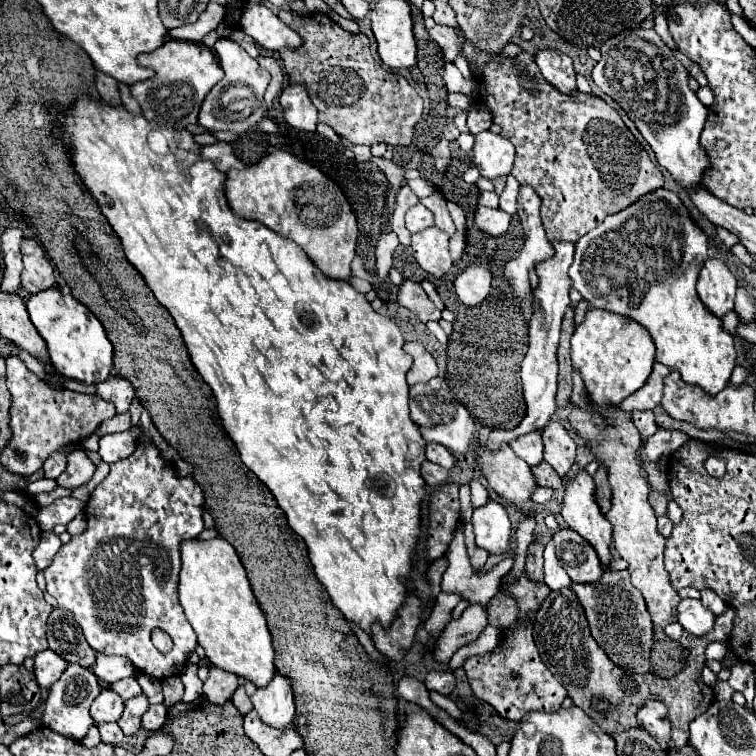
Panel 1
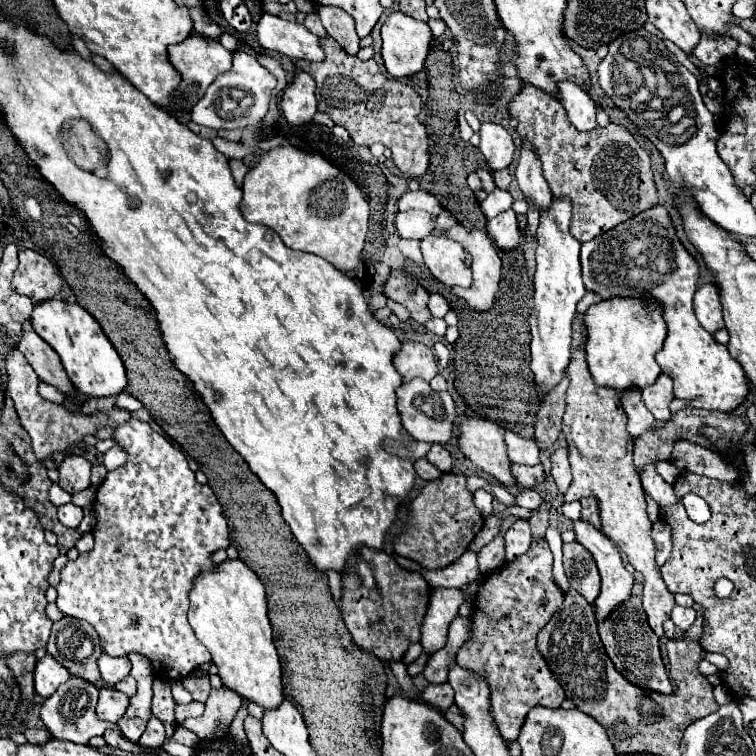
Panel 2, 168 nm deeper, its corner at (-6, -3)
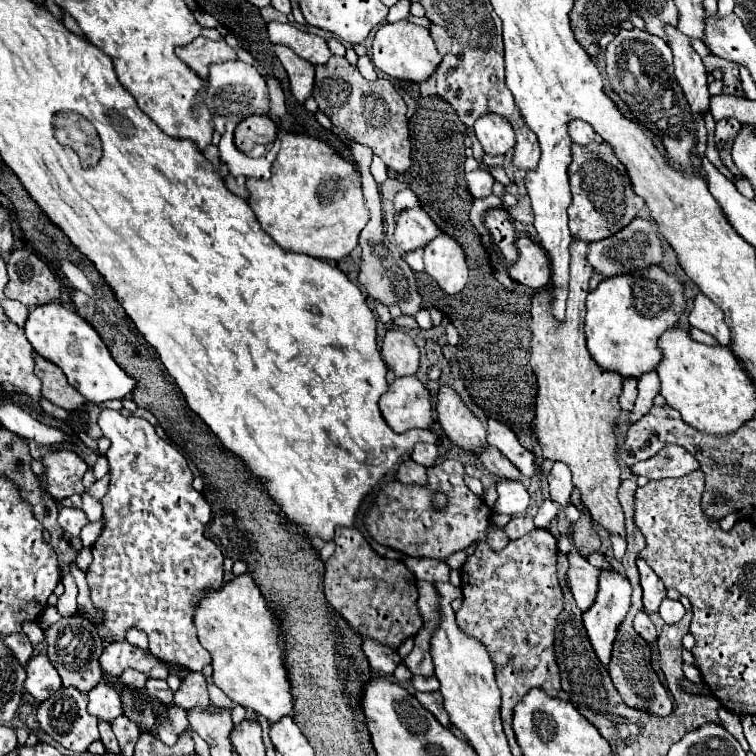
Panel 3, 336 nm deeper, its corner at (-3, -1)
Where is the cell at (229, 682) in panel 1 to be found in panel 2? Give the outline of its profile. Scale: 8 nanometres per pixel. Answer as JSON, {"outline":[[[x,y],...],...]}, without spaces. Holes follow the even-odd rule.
{"outline":[[[226,687],[212,689],[206,703],[204,713],[196,719],[186,719],[184,727],[194,731],[200,739],[216,739],[226,735],[236,711],[242,705],[242,697]]]}

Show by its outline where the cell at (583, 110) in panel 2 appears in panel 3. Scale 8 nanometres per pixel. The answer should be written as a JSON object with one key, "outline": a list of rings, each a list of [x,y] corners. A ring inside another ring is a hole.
{"outline":[[[573,119],[573,121],[569,123],[569,135],[571,135],[571,139],[573,139],[575,143],[587,145],[587,143],[593,141],[595,131],[593,131],[593,127],[591,127],[589,123],[585,123],[585,121],[581,121],[581,119]]]}

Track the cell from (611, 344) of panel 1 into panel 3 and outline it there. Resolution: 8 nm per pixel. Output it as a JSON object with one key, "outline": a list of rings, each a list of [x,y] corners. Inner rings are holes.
{"outline":[[[645,269],[645,273],[625,273],[621,277],[603,279],[595,291],[587,295],[587,315],[585,315],[585,335],[587,335],[587,349],[593,361],[605,369],[615,371],[621,377],[641,377],[657,367],[661,359],[661,351],[657,349],[657,339],[669,327],[673,327],[685,309],[683,289],[681,283],[667,275],[663,269]]]}

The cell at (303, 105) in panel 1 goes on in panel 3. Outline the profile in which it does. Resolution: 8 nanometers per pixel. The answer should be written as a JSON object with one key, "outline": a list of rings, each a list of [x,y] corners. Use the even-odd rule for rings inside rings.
{"outline":[[[277,45],[275,53],[279,57],[279,61],[283,63],[289,81],[291,81],[291,93],[295,97],[297,103],[305,103],[311,97],[311,89],[313,89],[313,79],[315,79],[315,69],[309,61],[305,61],[303,57],[299,57],[297,53],[293,53],[287,47]]]}

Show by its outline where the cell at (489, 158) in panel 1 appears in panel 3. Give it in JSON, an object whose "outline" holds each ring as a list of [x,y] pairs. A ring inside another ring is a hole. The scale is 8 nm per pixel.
{"outline":[[[489,113],[487,117],[479,117],[473,129],[483,145],[485,155],[505,155],[515,145],[513,127],[495,113]]]}

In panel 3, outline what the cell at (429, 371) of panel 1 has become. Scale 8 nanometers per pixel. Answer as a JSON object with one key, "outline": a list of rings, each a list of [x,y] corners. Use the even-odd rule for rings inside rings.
{"outline":[[[387,331],[381,345],[381,355],[397,377],[415,375],[419,369],[419,349],[415,341],[403,331]]]}

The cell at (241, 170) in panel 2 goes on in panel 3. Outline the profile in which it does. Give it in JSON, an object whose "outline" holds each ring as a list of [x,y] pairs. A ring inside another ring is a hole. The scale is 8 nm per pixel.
{"outline":[[[227,175],[225,177],[225,185],[231,193],[247,199],[247,189],[245,189],[245,177],[233,177],[233,175]]]}

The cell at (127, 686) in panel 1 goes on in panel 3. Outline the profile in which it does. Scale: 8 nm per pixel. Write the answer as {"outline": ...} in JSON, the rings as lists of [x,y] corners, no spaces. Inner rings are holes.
{"outline":[[[127,669],[127,671],[119,677],[119,681],[121,681],[123,685],[127,685],[127,687],[133,687],[133,689],[143,689],[143,687],[145,687],[147,677],[145,677],[145,673],[141,673],[141,671]]]}

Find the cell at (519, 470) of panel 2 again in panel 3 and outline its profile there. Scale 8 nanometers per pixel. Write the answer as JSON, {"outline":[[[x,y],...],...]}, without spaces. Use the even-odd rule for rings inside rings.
{"outline":[[[493,447],[485,449],[485,455],[481,453],[481,465],[485,467],[487,473],[491,473],[499,479],[521,479],[523,477],[521,471],[517,471],[515,465],[509,459],[501,457],[501,453],[497,453],[497,449],[493,449]]]}

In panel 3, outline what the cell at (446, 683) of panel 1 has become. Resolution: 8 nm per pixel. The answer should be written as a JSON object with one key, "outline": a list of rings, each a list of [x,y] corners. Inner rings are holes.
{"outline":[[[435,691],[435,693],[415,693],[415,697],[419,699],[419,703],[425,709],[429,709],[439,719],[439,723],[443,727],[449,727],[449,715],[443,709],[443,697],[441,697],[439,691]]]}

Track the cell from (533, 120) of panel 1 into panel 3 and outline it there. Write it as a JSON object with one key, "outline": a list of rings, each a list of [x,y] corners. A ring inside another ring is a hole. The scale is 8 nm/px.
{"outline":[[[573,143],[571,145],[571,165],[569,165],[569,183],[573,193],[573,203],[569,207],[569,229],[573,237],[579,237],[587,243],[605,239],[625,225],[645,207],[645,201],[633,191],[625,165],[617,159],[615,149],[609,143],[597,143],[597,149]]]}

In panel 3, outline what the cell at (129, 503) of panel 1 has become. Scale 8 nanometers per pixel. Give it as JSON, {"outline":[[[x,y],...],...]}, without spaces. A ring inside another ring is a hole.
{"outline":[[[103,409],[99,415],[99,427],[111,441],[107,451],[109,459],[109,491],[101,499],[105,527],[101,537],[91,547],[93,563],[87,569],[87,583],[91,589],[91,601],[101,613],[101,621],[95,623],[101,639],[121,641],[133,627],[149,637],[149,651],[165,661],[201,671],[211,663],[209,651],[197,641],[193,627],[193,603],[207,585],[221,587],[223,583],[223,553],[205,537],[205,529],[211,521],[211,507],[205,497],[193,489],[193,473],[185,457],[167,441],[163,441],[153,425],[135,415],[121,415],[119,411]]]}

